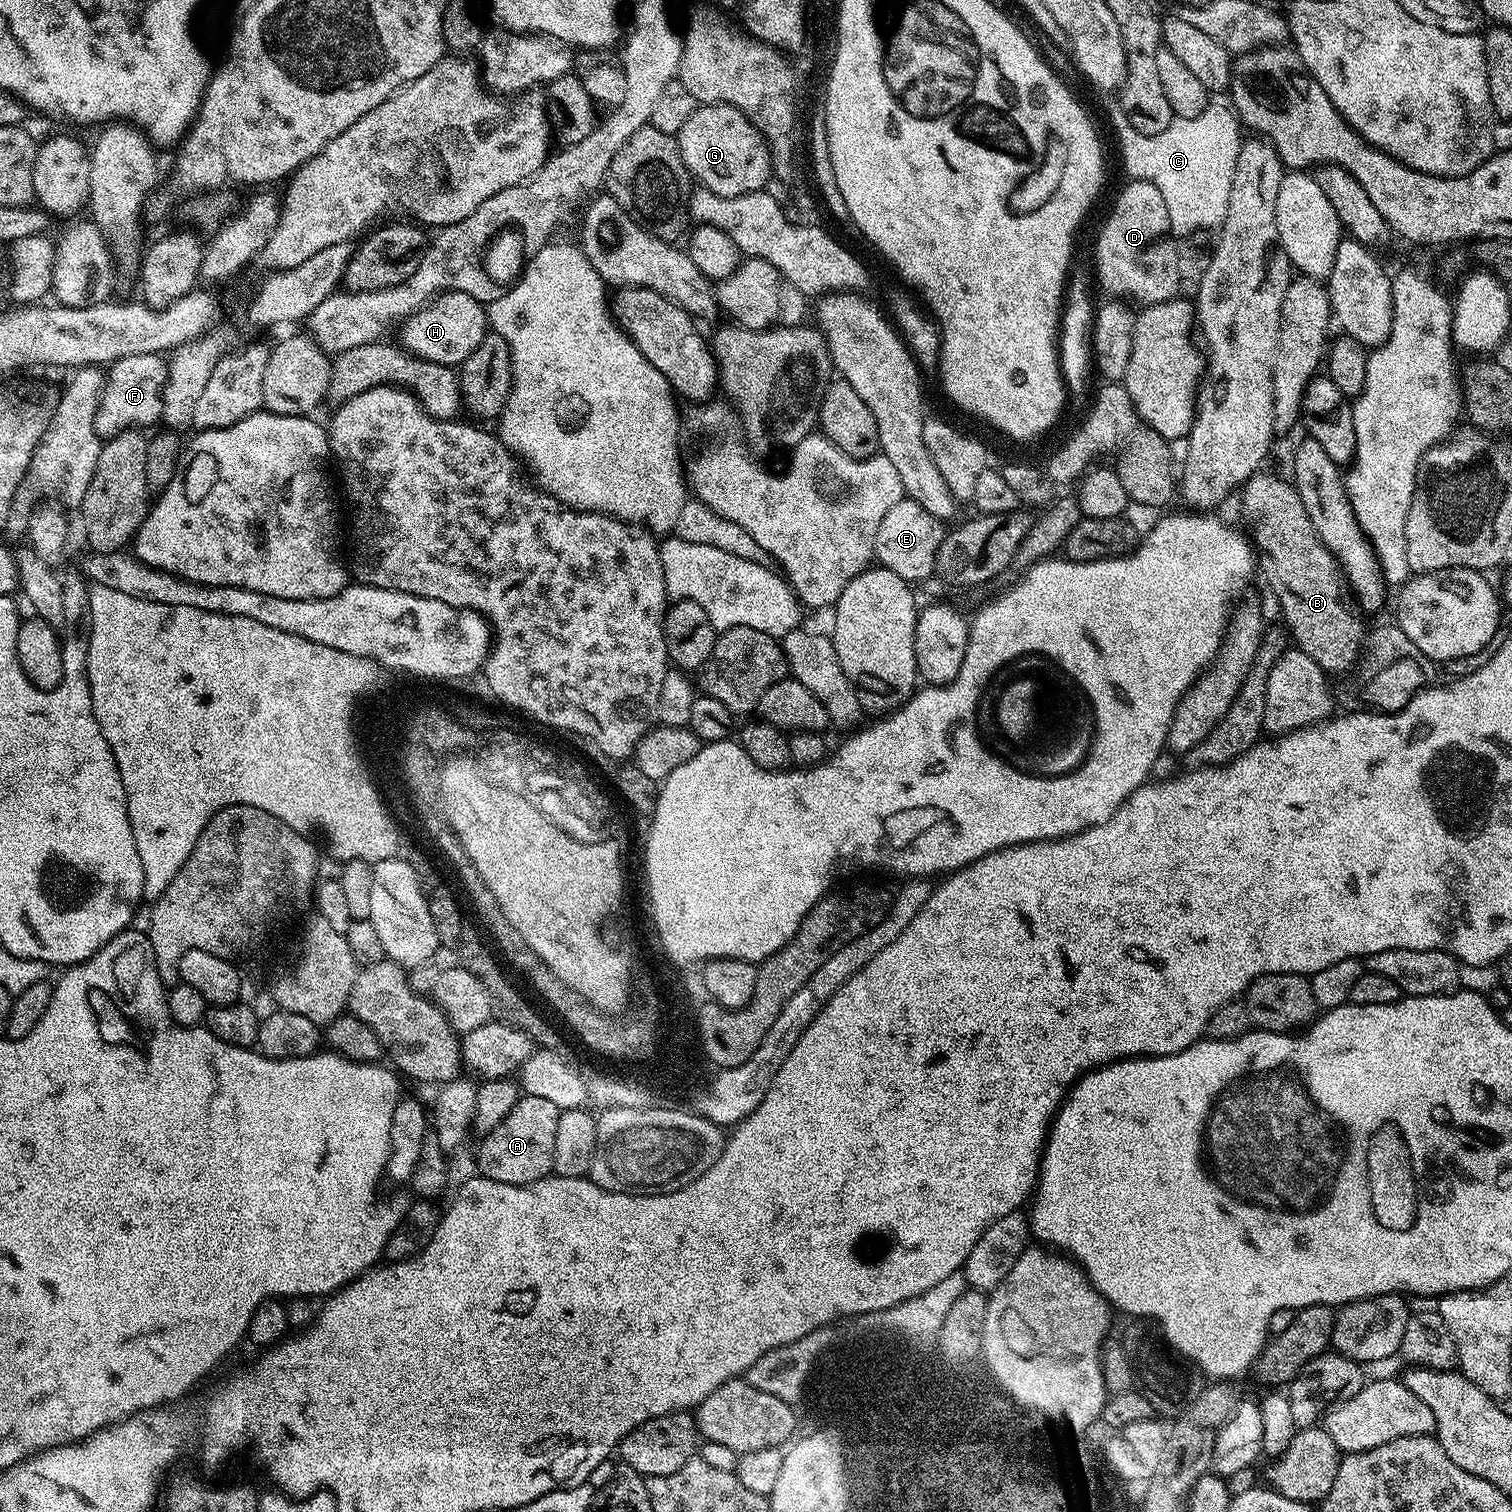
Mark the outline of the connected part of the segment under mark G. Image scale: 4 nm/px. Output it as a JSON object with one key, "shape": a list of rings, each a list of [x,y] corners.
{"shape":[[[700,104],[683,122],[680,131],[675,134],[676,144],[682,154],[682,162],[686,162],[688,173],[703,187],[719,196],[741,196],[758,192],[769,187],[768,179],[773,179],[774,165],[772,151],[768,148],[764,136],[749,124],[746,114],[732,104]]]}

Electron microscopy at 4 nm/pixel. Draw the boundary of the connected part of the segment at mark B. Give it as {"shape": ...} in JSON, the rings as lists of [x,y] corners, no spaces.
{"shape":[[[1267,470],[1255,472],[1248,481],[1242,486],[1242,493],[1244,492],[1244,512],[1252,519],[1252,532],[1250,531],[1250,540],[1258,553],[1258,568],[1262,573],[1264,572],[1264,580],[1268,583],[1270,591],[1276,595],[1276,600],[1280,603],[1280,612],[1284,615],[1284,624],[1288,627],[1286,629],[1287,635],[1290,637],[1291,643],[1300,651],[1310,654],[1310,658],[1314,658],[1314,662],[1318,662],[1318,666],[1322,671],[1329,674],[1335,672],[1348,672],[1356,664],[1356,659],[1361,659],[1362,649],[1366,644],[1366,629],[1364,630],[1365,617],[1358,611],[1357,605],[1354,603],[1353,597],[1350,595],[1350,589],[1345,581],[1343,572],[1340,571],[1340,564],[1334,558],[1334,554],[1330,554],[1330,550],[1322,542],[1322,538],[1318,538],[1318,534],[1314,530],[1314,522],[1310,522],[1310,514],[1306,514],[1306,506],[1302,506],[1302,498],[1298,494],[1296,485],[1291,482],[1279,480],[1276,476],[1271,476]]]}

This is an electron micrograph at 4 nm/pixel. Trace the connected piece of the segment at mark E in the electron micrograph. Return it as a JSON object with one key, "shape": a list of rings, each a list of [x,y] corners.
{"shape":[[[905,498],[902,502],[898,502],[898,506],[893,506],[886,513],[886,518],[882,518],[882,526],[878,526],[878,534],[874,538],[875,563],[886,570],[894,570],[898,578],[909,582],[924,580],[928,575],[931,577],[936,570],[938,546],[942,546],[945,531],[945,525],[938,518],[934,518],[930,510],[922,510],[918,502]]]}

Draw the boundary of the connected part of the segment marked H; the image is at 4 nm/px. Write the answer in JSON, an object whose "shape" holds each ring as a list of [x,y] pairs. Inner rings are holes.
{"shape":[[[441,292],[434,300],[429,300],[407,320],[399,325],[399,343],[407,352],[421,356],[423,360],[449,366],[463,365],[466,358],[478,348],[490,331],[490,316],[485,305],[465,292]]]}

